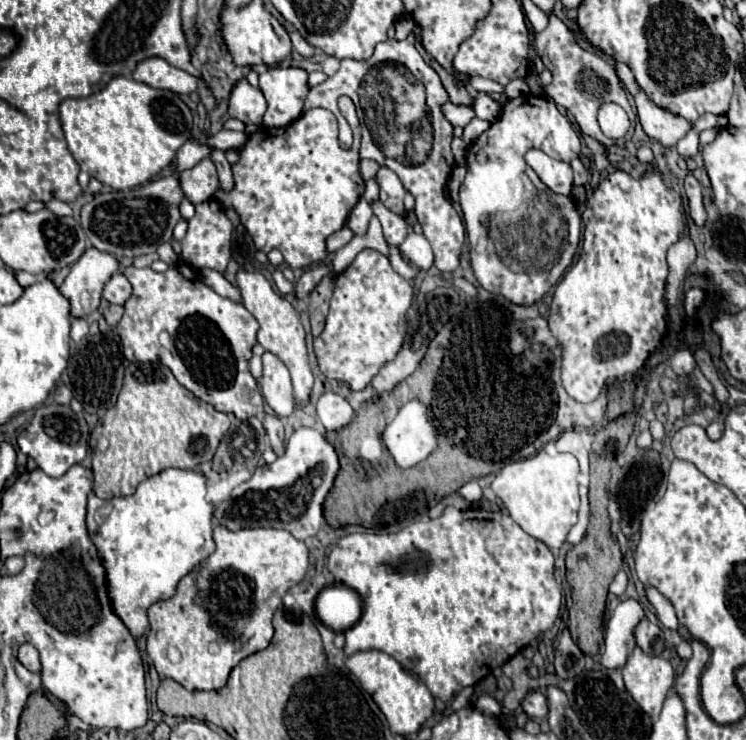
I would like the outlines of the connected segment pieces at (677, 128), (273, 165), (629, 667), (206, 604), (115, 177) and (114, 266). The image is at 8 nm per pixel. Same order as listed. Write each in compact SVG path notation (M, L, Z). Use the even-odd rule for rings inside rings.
M615 61L615 71L617 71L617 77L619 77L621 85L625 85L625 89L633 95L635 105L637 105L637 113L639 113L639 121L643 125L643 131L649 137L657 139L665 147L671 147L691 129L691 123L687 119L681 119L681 117L657 107L645 95L645 91L637 85L637 81L633 77L633 71L625 63Z
M341 99L341 107L347 107L347 119L349 119L349 125L353 129L353 147L351 149L341 149L339 147L339 141L337 141L337 119L335 115L329 111L329 109L309 109L307 113L303 113L299 119L295 119L289 127L281 127L281 129L269 129L269 127L259 127L253 135L249 135L243 151L239 151L239 163L233 165L233 175L235 175L235 187L231 193L223 193L221 189L215 193L215 199L221 203L221 205L233 205L241 217L241 223L245 225L245 229L249 231L249 235L253 237L255 241L255 247L269 253L271 249L279 249L285 257L285 263L293 269L303 269L303 267L309 267L313 263L319 263L325 259L327 251L325 251L325 239L333 233L333 231L339 231L343 225L345 225L345 219L347 215L351 213L351 209L355 207L355 203L359 201L359 197L363 195L363 189L365 189L365 183L363 183L363 177L359 173L359 143L361 143L361 125L359 125L359 119L355 115L355 105L351 99Z
M637 647L629 657L629 663L623 667L621 675L629 695L655 721L661 713L665 693L675 681L671 663L661 657L649 657Z
M215 525L213 527L213 539L217 543L215 551L197 567L193 569L189 575L185 575L179 585L177 585L177 593L171 597L171 599L165 599L165 601L157 601L149 607L149 633L147 633L147 655L151 657L155 669L159 675L163 677L169 677L169 679L175 679L177 683L181 683L185 689L193 691L193 689L201 689L201 691L215 691L215 689L221 689L225 683L227 683L227 677L231 673L231 669L245 657L257 653L257 651L263 651L267 649L267 645L271 643L273 639L273 625L271 625L271 617L275 613L275 609L281 605L281 599L283 595L289 591L289 587L297 585L305 573L307 573L307 567L309 567L309 549L303 541L295 539L289 531L285 529L267 529L267 527L255 527L255 529L237 529L237 531L231 531L223 525Z
M115 75L99 93L83 99L65 99L59 107L59 119L75 161L81 163L91 177L117 191L143 185L155 175L159 175L173 161L175 151L189 139L193 127L191 109L181 101L179 95L163 89L153 89L125 75Z
M89 247L73 265L61 285L61 293L71 303L73 317L89 317L97 311L105 283L119 271L121 263L115 255Z

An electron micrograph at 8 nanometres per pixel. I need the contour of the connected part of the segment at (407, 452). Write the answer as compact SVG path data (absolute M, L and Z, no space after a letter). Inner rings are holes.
M413 399L409 403L405 403L399 409L397 417L385 427L383 443L389 449L395 463L399 467L403 467L403 469L415 467L417 463L427 459L437 449L437 427L435 427L435 423L433 423L433 419L429 415L429 407L419 399Z

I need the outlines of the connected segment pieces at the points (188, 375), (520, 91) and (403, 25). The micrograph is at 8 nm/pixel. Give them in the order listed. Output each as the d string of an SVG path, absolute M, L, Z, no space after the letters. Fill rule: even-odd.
M177 263L165 273L155 273L149 267L137 269L131 265L125 269L125 277L133 285L133 295L125 303L125 313L117 325L117 333L123 343L123 355L129 361L157 361L169 367L175 379L193 395L207 403L213 403L213 407L217 407L219 411L237 415L239 419L249 419L263 413L265 403L257 389L257 381L249 371L251 347L257 341L255 335L259 323L241 303L217 295L201 281L199 271L187 263Z
M513 79L513 81L505 87L505 91L503 91L501 95L509 101L509 99L515 99L515 97L525 95L525 93L529 93L529 85L527 85L523 79Z
M405 15L403 19L399 19L399 23L395 25L395 37L401 41L401 39L405 39L411 31L413 31L413 27L415 27L415 23L413 23L413 19L409 17L409 15Z

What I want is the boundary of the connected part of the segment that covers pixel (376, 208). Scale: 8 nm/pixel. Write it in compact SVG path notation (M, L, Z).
M373 203L373 213L379 217L381 225L383 225L383 235L387 239L389 245L399 245L405 235L407 235L407 221L403 215L391 213L387 207L383 207L383 203Z

